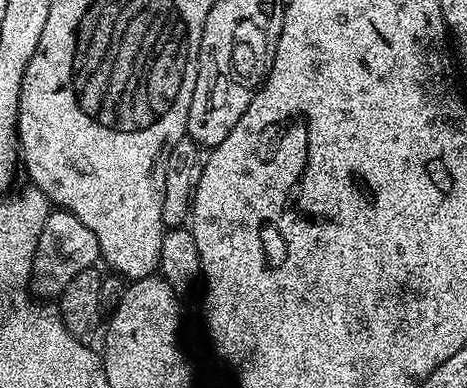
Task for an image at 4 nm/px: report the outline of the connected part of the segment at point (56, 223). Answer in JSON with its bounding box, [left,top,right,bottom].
[31,209,100,297]

